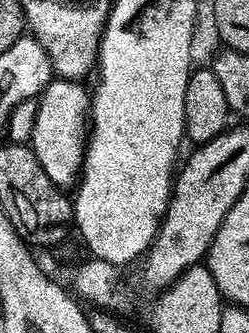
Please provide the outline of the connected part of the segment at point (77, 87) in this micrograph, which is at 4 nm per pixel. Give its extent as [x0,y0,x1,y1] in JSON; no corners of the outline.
[30,78,90,186]

